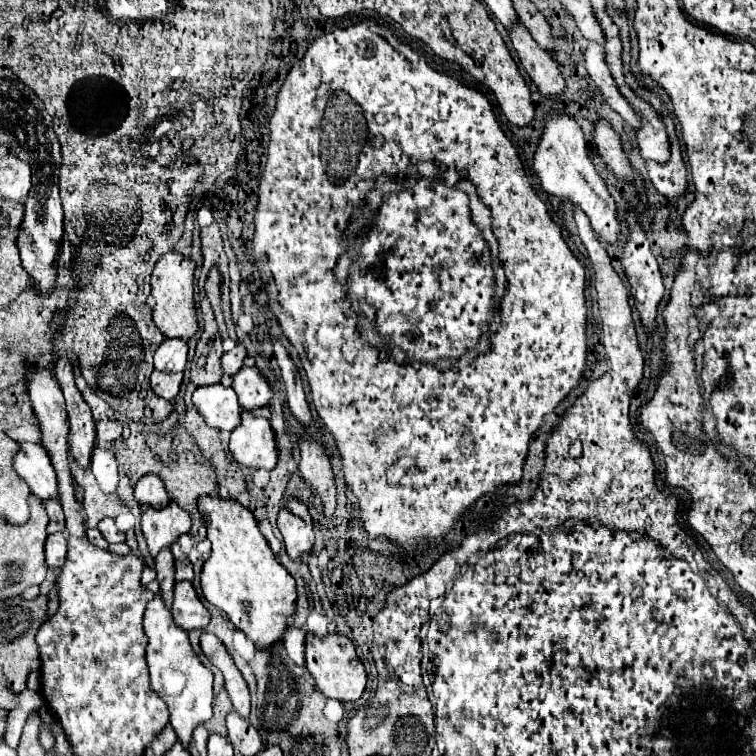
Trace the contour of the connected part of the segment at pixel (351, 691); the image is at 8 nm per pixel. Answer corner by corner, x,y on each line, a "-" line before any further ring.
328,633
326,637
308,635
306,637
306,669
316,681
316,687
326,695
338,701
356,701
360,699
366,687
366,671
358,659
352,641
346,635

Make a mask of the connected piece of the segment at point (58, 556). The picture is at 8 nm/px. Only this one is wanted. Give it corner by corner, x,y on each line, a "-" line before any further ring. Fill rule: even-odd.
52,533
46,539
46,563
48,567
62,567
66,555
66,537
64,533

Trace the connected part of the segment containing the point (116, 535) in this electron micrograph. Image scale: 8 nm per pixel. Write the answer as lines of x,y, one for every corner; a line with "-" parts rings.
102,519
98,523
98,529
102,533
102,537
108,541
108,543
124,543
126,541
126,535
118,531
118,527
114,525
114,519

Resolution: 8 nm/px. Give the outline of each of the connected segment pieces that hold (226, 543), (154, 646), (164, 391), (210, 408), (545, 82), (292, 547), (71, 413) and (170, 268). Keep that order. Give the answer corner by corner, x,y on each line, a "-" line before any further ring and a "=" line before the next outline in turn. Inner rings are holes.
204,495
198,499
198,511
212,543
212,553
202,567
202,593
222,609
234,627
238,627
256,647
268,647
282,639
286,617
294,613
296,587
292,575
278,563
268,541
258,531
256,519
236,499
=
156,595
144,613
144,633
148,637
146,659
150,667
150,685
158,693
170,711
170,725
174,727
178,741
184,749
190,747
192,731
212,719
212,671
200,663
190,647
188,633
172,621
172,613
164,607
160,595
=
154,371
152,377
150,377
150,389
158,397
162,397
166,401
174,401
174,397
178,395
180,383
182,383
182,373
160,373
160,371
=
220,383
198,387
192,401
208,427
218,431
232,431
236,423
240,423
240,403
232,387
224,387
=
518,21
508,29
512,47
516,49
520,63
524,65
526,73
530,75
530,79
538,85
538,89
546,95
552,97
560,91
564,91
564,79
558,71
558,65
552,61
552,57
548,55
548,51
544,51
534,39
532,35
526,31
526,27
=
292,499
280,509
278,529
284,537
286,553
290,559
300,559
314,549
312,517
302,501
=
68,359
56,361
54,377
66,399
68,421
70,421
68,443
72,447
72,457
82,469
88,469
90,461
92,461
92,449
96,445
96,427
94,427
90,407
86,405
86,401
82,399
76,383
74,383
72,365
=
176,251
166,253
162,259
158,259
158,263
154,265
152,271
152,291
150,295
154,297
154,307
152,307
152,319
156,323
156,327
162,331
164,337
172,339
184,339
188,341
190,337
194,337
194,333
198,331
198,321
196,321
196,309
194,309
194,261
188,257
178,255

